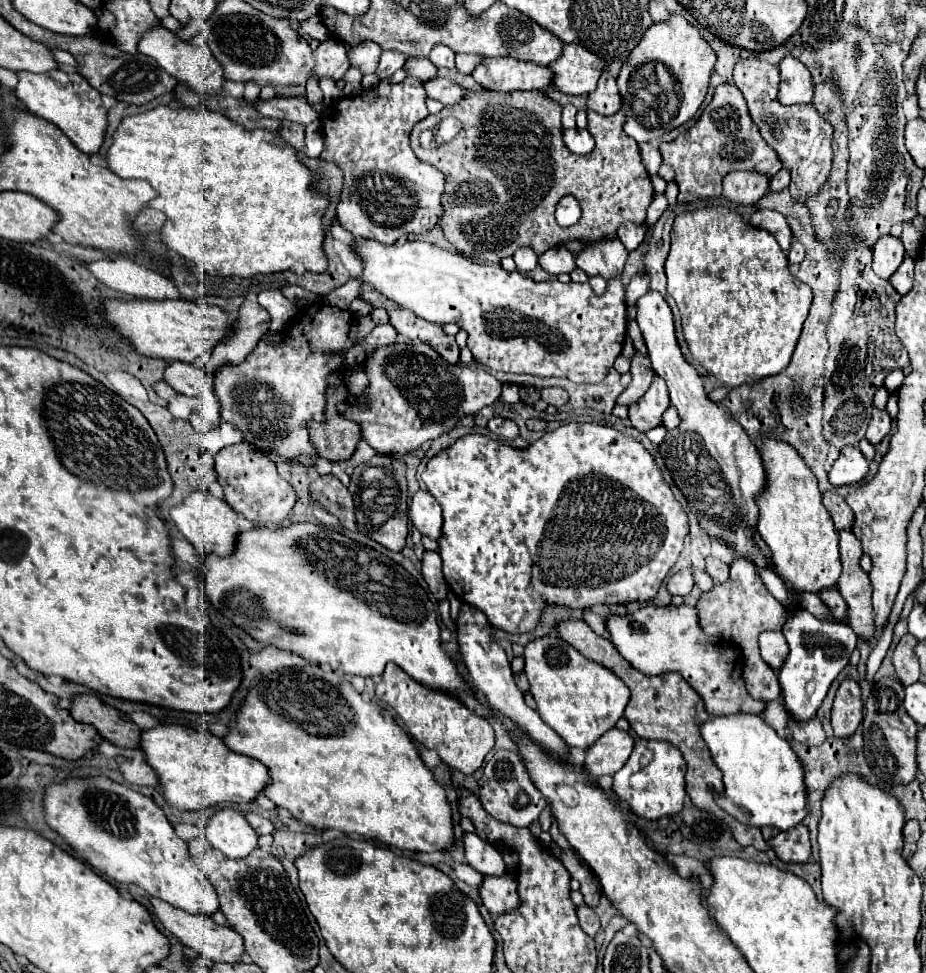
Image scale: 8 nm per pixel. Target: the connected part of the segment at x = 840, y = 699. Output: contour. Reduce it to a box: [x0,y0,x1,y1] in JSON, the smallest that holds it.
[832,679,862,737]

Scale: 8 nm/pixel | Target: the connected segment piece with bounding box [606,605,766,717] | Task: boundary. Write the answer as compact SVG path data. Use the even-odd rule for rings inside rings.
M648 605L624 617L610 617L606 627L614 647L620 651L620 655L624 655L624 659L634 669L642 671L644 675L662 675L668 671L680 673L702 695L706 711L710 715L714 717L730 713L762 715L766 701L752 699L746 689L742 677L744 657L740 647L722 637L706 635L700 627L698 613L694 607Z

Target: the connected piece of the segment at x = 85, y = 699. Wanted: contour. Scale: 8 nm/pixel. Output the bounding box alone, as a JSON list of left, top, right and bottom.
[72,695,142,749]

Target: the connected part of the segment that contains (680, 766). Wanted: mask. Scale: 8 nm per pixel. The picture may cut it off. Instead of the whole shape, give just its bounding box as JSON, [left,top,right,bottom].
[614,741,686,819]

